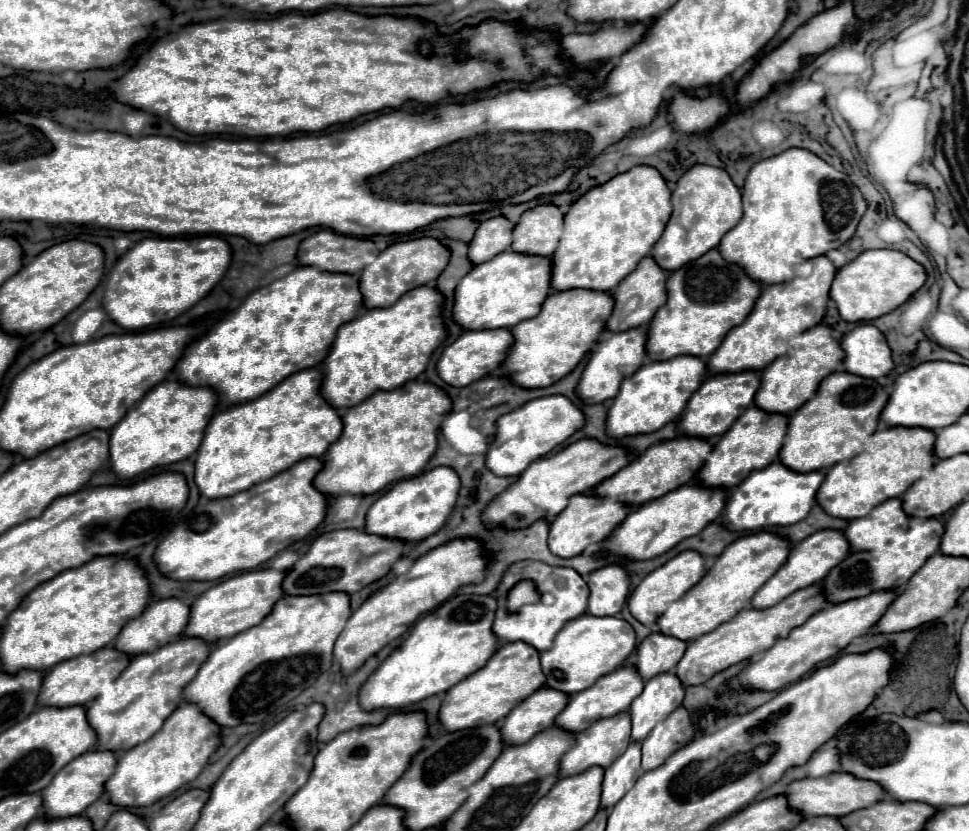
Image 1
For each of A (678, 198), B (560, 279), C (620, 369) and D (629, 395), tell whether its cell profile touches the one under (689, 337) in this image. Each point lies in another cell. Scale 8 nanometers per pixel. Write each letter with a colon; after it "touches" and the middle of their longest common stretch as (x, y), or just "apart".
A: touches (692, 261)
B: apart
C: touches (645, 343)
D: touches (676, 357)

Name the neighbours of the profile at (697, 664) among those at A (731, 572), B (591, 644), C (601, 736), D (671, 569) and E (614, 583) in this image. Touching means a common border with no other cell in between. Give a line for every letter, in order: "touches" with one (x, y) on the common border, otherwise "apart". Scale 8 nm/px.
A: touches (718, 626)
B: apart
C: apart
D: apart
E: apart

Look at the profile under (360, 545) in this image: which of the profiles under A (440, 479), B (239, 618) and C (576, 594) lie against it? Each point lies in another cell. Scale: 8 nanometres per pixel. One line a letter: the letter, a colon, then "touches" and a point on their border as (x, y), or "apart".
A: touches (385, 537)
B: touches (281, 583)
C: apart

